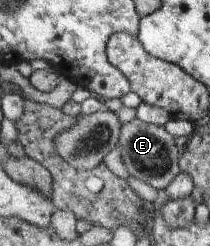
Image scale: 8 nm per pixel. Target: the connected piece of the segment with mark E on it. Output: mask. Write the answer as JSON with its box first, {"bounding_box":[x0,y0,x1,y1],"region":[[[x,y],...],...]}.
{"bounding_box":[118,117,182,190],"region":[[[136,117],[123,124],[118,148],[129,175],[156,190],[165,190],[182,172],[180,169],[182,149],[177,146],[175,137],[169,134],[167,127],[146,123]]]}

